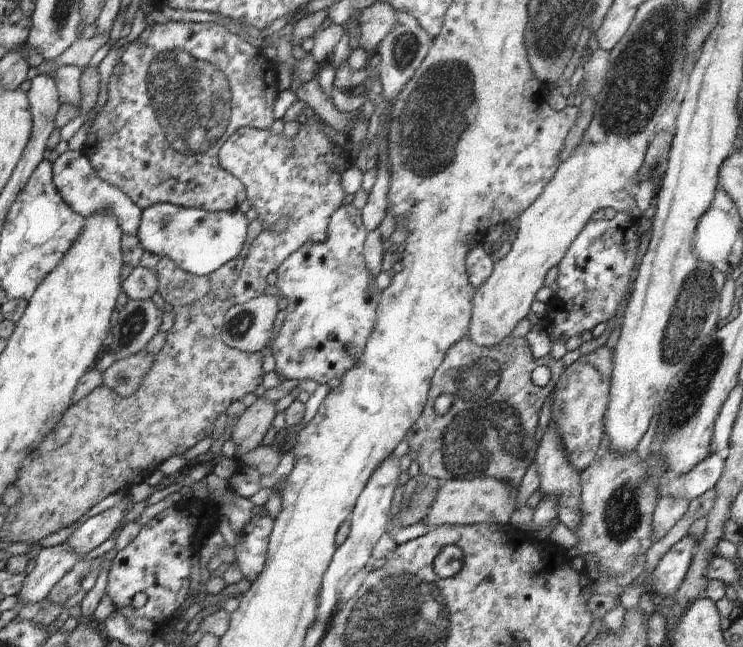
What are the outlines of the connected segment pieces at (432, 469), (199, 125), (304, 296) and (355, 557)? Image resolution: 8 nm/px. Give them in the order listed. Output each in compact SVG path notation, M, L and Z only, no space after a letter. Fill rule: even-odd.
M510 334L491 347L477 345L469 335L462 337L446 351L442 364L432 375L426 404L405 436L410 445L408 456L418 462L420 475L444 481L494 477L518 490L527 468L535 462L539 447L536 430L540 408L564 369L562 362L549 354L534 358L525 337L516 338ZM538 366L546 366L551 372L551 378L544 387L534 385L530 377Z
M169 21L166 24L148 23L144 31L129 44L124 52L119 54L118 63L114 66L104 90L108 95L107 101L86 133L85 140L87 143L82 148L82 152L90 161L98 178L121 188L121 191L124 191L132 199L132 202L137 204L142 210L153 204L170 203L179 207L198 207L213 213L218 211L236 211L240 204L246 200L245 186L238 178L222 168L219 161L219 150L223 142L230 138L230 135L234 134L239 128L271 128L275 120L272 114L273 106L278 94L276 68L276 61L267 59L260 48L256 48L246 42L246 40L242 40L239 36L230 33L223 25L216 22Z
M352 203L342 205L331 214L327 237L319 243L303 244L296 252L287 256L276 271L278 298L288 300L288 305L281 310L269 354L274 356L276 362L274 371L282 378L328 384L334 378L342 379L362 356L363 348L377 321L381 291L376 289L376 278L368 270L363 255L368 232L361 216L362 211ZM348 342L354 345L354 354L346 352L344 345Z
M391 454L390 457L372 472L372 476L370 476L364 490L360 493L356 506L349 516L351 524L349 537L344 541L342 546L337 547L330 561L330 566L324 573L319 594L317 620L315 622L320 622L320 624L323 624L325 627L328 626L337 609L337 601L340 593L344 590L346 584L350 582L350 578L366 566L366 562L368 562L372 554L373 546L377 543L377 540L387 532L391 516L393 494L399 485L398 476L400 476L400 473L400 461L392 457Z

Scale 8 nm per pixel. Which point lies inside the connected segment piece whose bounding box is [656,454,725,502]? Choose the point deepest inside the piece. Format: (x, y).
(704, 476)

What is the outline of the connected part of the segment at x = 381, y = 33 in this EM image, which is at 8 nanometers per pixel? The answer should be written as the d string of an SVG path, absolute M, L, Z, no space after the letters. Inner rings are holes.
M376 1L373 5L361 12L358 21L360 30L360 44L355 48L362 47L366 52L379 42L393 29L397 23L397 12L392 5Z

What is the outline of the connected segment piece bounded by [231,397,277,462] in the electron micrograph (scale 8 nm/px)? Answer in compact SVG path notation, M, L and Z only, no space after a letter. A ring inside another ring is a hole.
M258 397L257 400L235 420L231 439L238 445L238 455L236 455L234 462L237 462L238 456L242 453L252 450L262 442L262 438L264 438L267 430L273 426L272 420L274 420L276 413L277 406L274 401L266 399L265 397Z

